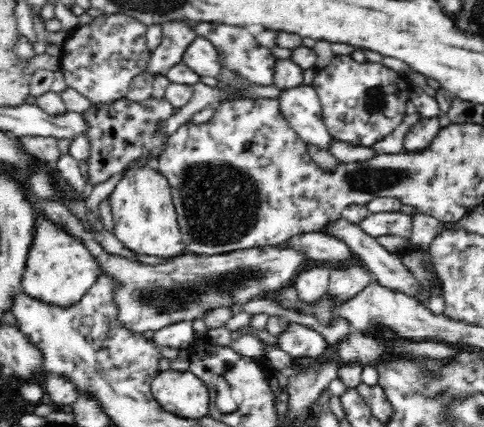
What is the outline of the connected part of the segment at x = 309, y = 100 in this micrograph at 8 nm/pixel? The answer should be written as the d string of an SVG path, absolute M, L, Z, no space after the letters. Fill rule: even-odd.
M312 85L282 90L278 97L282 114L288 124L306 144L330 152L335 139L322 115L322 105Z

